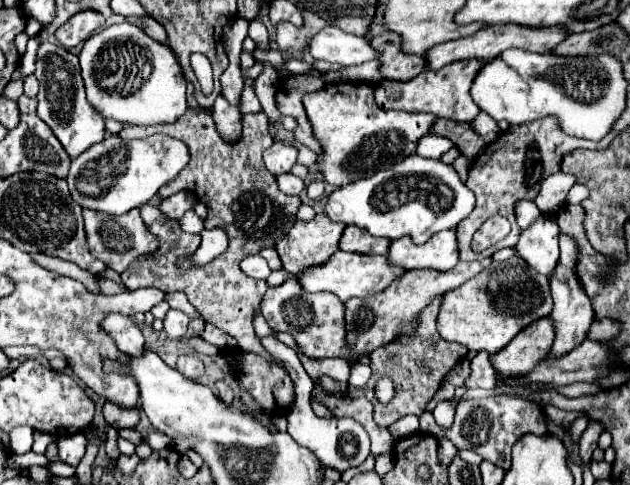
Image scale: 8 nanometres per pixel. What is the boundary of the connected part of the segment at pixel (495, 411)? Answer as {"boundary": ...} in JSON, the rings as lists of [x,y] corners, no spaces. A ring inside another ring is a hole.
{"boundary":[[[496,395],[488,399],[466,399],[456,405],[456,417],[452,427],[440,429],[438,439],[448,439],[456,445],[456,449],[470,449],[478,453],[482,459],[492,461],[494,465],[508,469],[510,467],[510,447],[524,433],[544,435],[548,433],[544,423],[544,411],[520,397],[514,395]]]}

